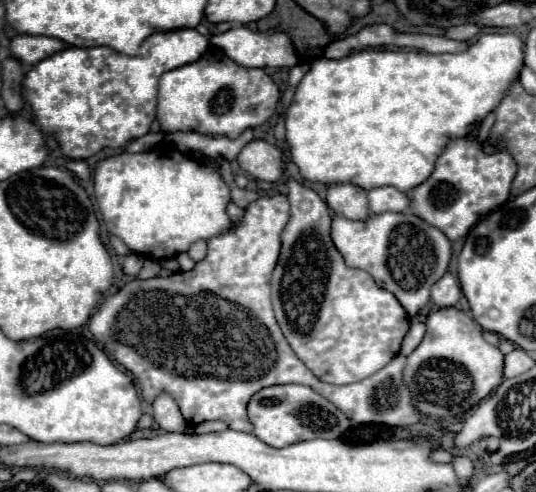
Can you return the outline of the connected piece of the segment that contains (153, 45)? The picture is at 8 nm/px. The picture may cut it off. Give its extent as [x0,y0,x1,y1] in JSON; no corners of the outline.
[21,29,209,159]

